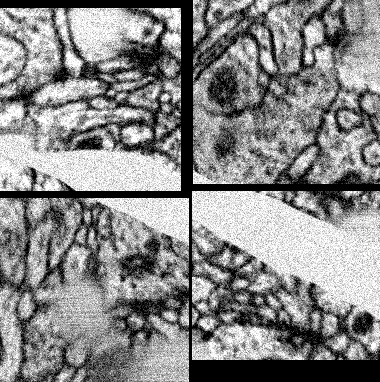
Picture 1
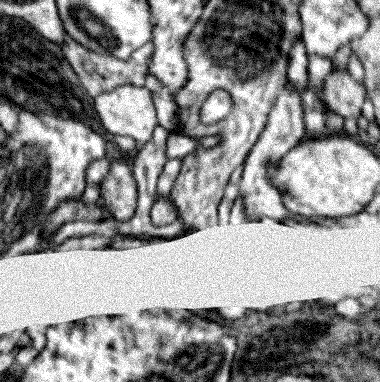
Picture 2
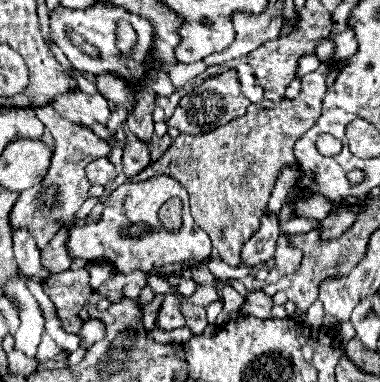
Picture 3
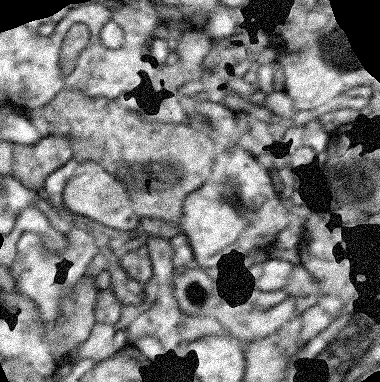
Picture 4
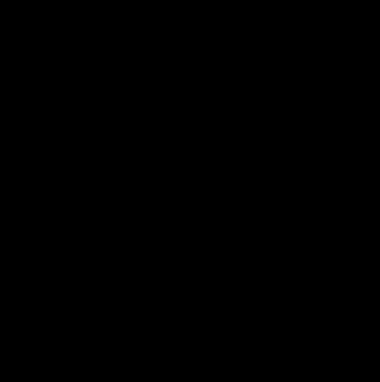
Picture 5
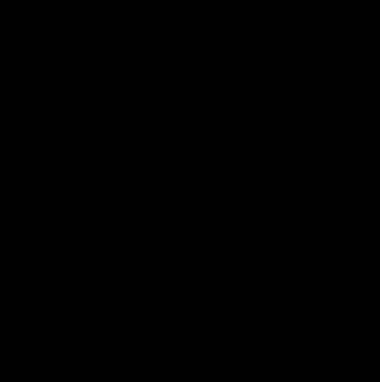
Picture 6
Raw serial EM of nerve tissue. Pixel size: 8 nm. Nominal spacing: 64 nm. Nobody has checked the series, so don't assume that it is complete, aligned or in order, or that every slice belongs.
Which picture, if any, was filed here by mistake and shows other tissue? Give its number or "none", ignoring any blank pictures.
2

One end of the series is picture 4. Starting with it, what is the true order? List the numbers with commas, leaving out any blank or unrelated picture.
4, 1, 3

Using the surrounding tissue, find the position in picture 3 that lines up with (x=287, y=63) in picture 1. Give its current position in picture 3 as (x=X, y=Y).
(x=273, y=88)

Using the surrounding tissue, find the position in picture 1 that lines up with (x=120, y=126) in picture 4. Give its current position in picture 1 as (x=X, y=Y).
(x=286, y=138)

